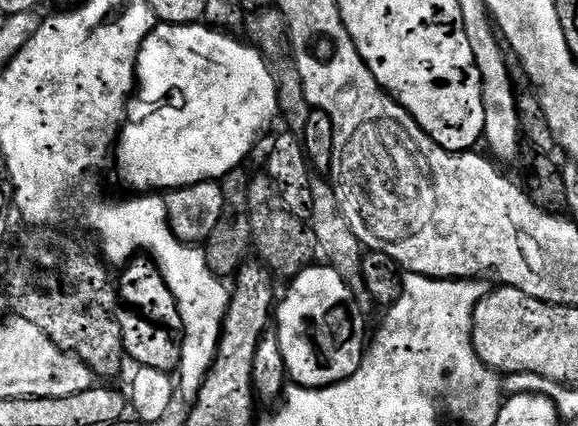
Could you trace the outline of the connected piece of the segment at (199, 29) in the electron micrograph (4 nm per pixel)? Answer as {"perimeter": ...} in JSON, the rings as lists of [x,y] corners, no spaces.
{"perimeter":[[[163,22],[157,23],[156,27],[153,28],[151,34],[147,36],[146,39],[142,42],[142,50],[138,54],[138,62],[136,63],[136,82],[138,85],[138,96],[140,92],[140,96],[145,100],[148,104],[161,104],[161,108],[157,110],[157,112],[148,112],[144,117],[141,118],[140,124],[131,124],[131,122],[125,123],[123,125],[122,131],[118,137],[118,143],[114,148],[114,164],[116,160],[116,164],[120,167],[120,172],[125,176],[126,179],[129,180],[130,183],[133,184],[137,189],[135,190],[140,194],[148,194],[153,190],[160,190],[156,188],[164,188],[163,190],[171,190],[174,188],[185,188],[186,186],[190,186],[191,184],[197,184],[198,182],[202,182],[203,180],[215,180],[219,181],[221,178],[228,175],[228,173],[233,172],[235,168],[241,167],[245,162],[244,159],[247,158],[248,155],[252,152],[252,147],[256,144],[256,139],[259,138],[260,135],[264,132],[264,127],[267,126],[268,123],[271,122],[272,119],[277,119],[278,116],[278,105],[276,103],[276,83],[274,82],[274,78],[272,77],[272,72],[268,68],[268,63],[264,60],[264,56],[260,53],[257,48],[253,48],[251,43],[245,42],[243,39],[235,40],[235,35],[229,34],[224,30],[217,30],[215,27],[209,26],[204,22],[197,22],[194,24],[166,24]]]}

